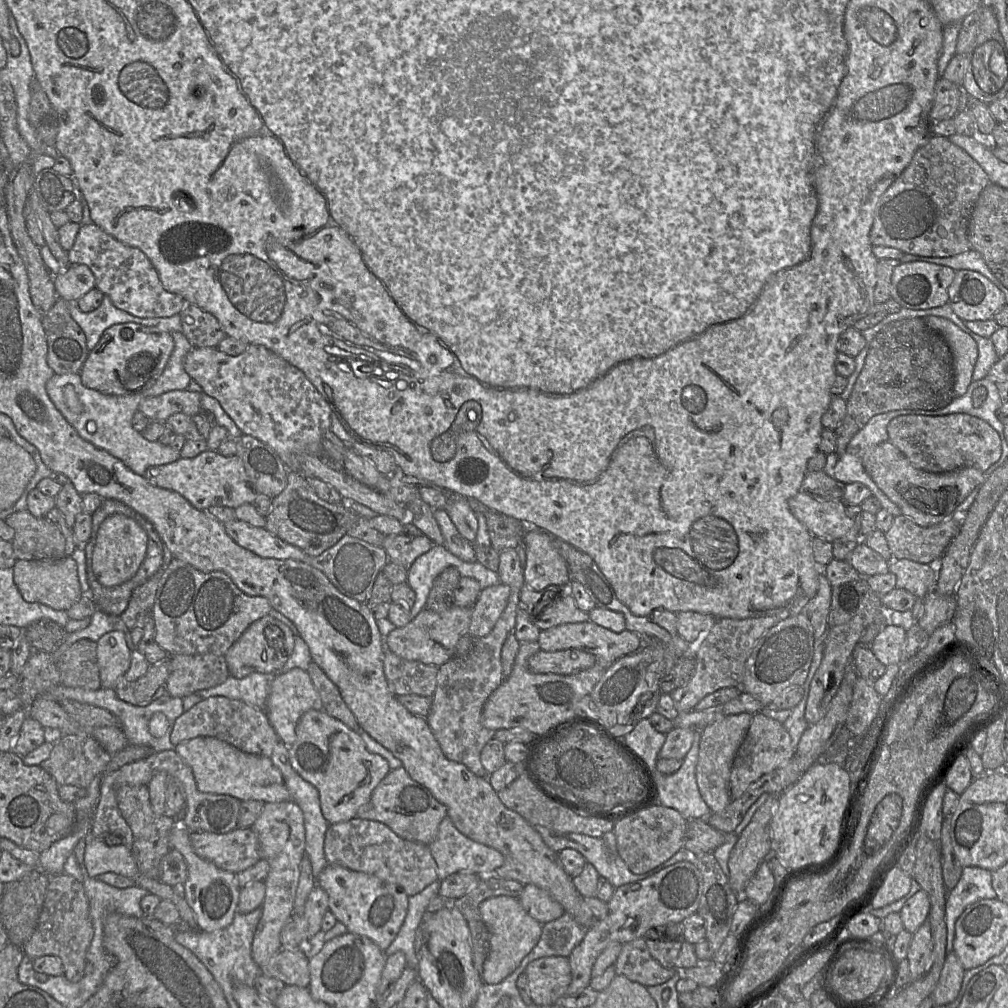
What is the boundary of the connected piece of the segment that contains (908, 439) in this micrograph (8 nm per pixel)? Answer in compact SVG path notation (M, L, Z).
M967 413L945 416L906 415L893 418L887 426L888 441L917 469L941 473L963 467L987 470L1001 457L1001 440L986 421Z

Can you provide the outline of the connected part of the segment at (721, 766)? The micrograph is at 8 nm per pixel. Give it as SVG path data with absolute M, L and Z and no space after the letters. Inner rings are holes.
M749 713L727 715L702 730L696 764L696 782L702 799L712 813L721 812L731 802L729 783L731 767L751 721L752 715Z

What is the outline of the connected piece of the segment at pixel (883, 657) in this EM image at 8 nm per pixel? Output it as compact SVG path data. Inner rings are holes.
M886 625L874 638L870 649L885 666L902 661L902 648L906 640L906 630L900 626Z

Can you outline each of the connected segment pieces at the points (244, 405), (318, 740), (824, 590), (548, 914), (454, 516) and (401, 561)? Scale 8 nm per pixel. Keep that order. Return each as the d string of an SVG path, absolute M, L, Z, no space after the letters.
M249 344L246 350L237 355L230 356L219 351L216 347L193 347L185 356L183 361L185 372L202 388L202 392L215 398L227 415L233 420L236 426L242 432L242 435L250 435L270 446L284 462L289 471L299 472L299 455L323 455L322 438L326 431L331 427L332 409L328 401L316 389L306 375L297 367L259 344Z
M323 709L306 711L297 723L295 733L294 743L288 746L290 764L302 779L317 789L323 817L329 824L354 818L358 809L368 802L374 788L390 771L387 760L379 754L369 752L358 732L329 716Z
M823 573L818 575L818 590L816 595L802 608L813 628L814 639L825 638L828 630L828 614L831 605L832 586Z
M524 885L519 898L523 909L540 924L561 917L565 910L546 890L533 885Z
M451 494L445 510L459 533L473 544L477 538L478 517L468 499Z
M406 533L386 536L382 544L390 561L409 569L421 555L427 553L434 543L425 535L408 535Z

